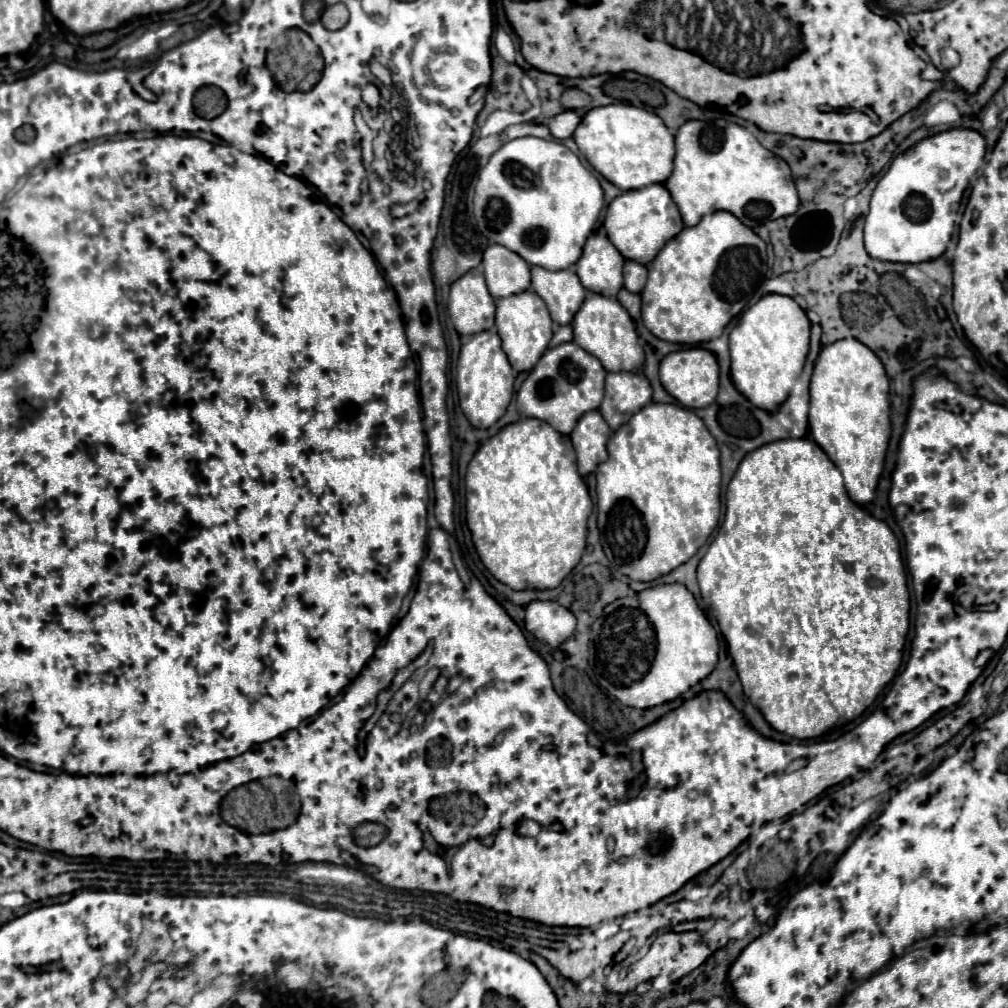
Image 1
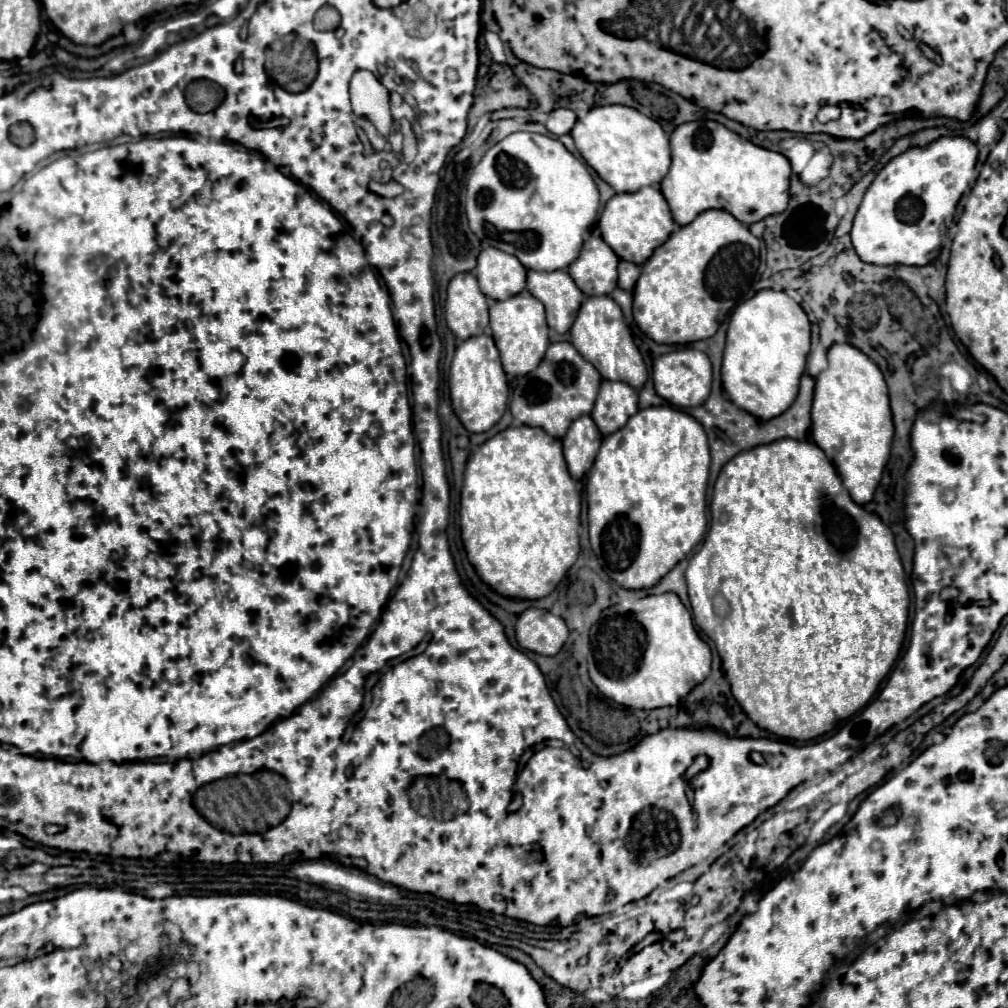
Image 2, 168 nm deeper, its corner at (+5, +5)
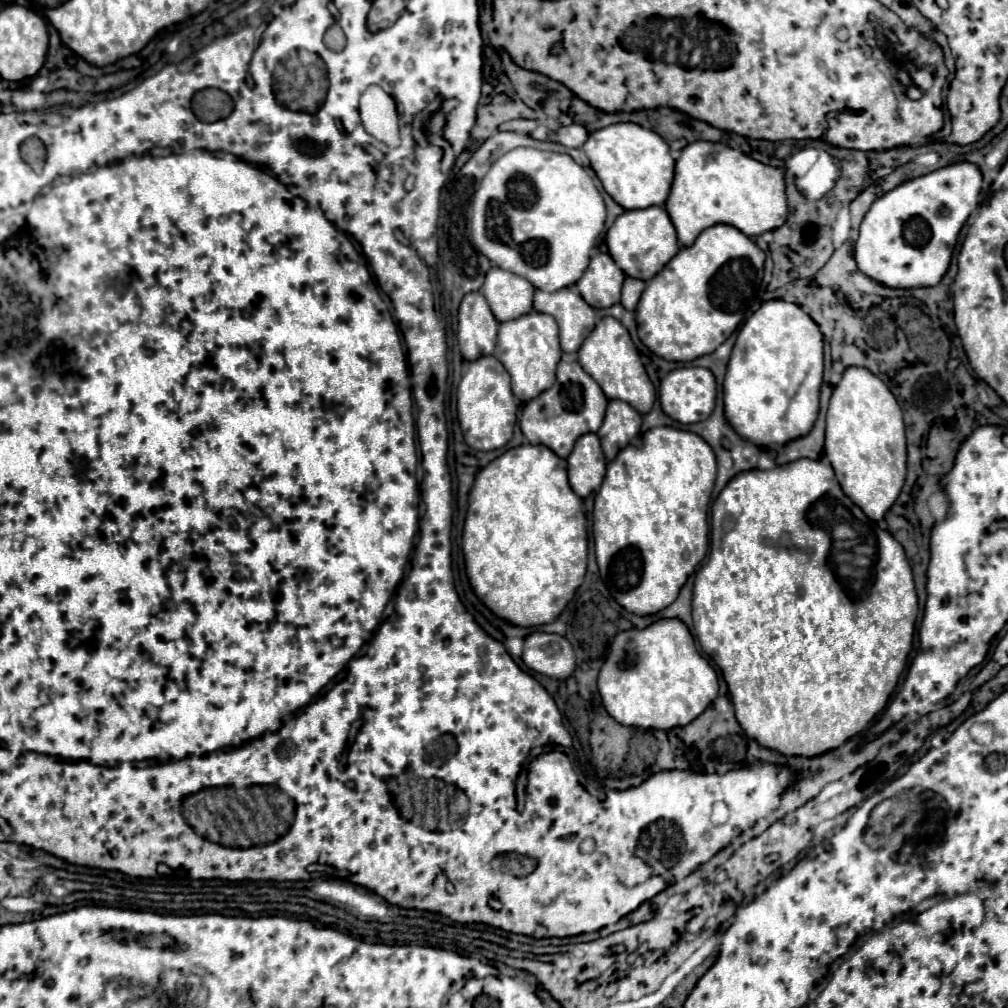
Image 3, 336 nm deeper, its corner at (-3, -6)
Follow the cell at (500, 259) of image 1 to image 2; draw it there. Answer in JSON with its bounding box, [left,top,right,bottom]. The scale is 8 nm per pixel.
[474,245,526,299]

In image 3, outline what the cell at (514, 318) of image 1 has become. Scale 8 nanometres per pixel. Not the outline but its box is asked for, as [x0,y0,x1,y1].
[494,312,562,402]

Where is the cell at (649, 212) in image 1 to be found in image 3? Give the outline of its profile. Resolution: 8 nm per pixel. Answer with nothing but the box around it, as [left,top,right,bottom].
[606,206,680,282]

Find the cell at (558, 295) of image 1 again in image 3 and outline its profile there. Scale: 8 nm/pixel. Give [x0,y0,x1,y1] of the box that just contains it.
[534,288,596,352]

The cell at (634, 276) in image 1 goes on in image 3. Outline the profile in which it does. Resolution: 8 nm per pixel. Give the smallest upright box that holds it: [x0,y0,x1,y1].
[620,278,646,310]

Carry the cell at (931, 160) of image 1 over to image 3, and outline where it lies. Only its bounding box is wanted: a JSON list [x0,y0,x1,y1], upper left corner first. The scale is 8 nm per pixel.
[854,162,982,288]

